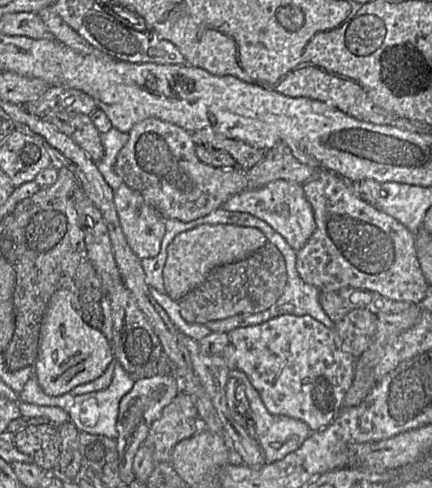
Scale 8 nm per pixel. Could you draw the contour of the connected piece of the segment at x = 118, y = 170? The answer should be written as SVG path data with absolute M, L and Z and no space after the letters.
M148 118L133 125L127 143L116 157L114 172L163 219L190 222L220 208L230 197L244 190L257 189L275 180L303 184L321 170L300 163L286 145L267 150L262 160L248 170L209 166L197 158L195 149L188 131Z

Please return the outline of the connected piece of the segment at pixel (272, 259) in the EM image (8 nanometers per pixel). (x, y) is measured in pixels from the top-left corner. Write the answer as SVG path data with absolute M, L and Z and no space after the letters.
M266 243L241 261L213 269L202 284L178 302L180 314L187 323L201 325L236 315L257 314L277 302L286 284L285 260L274 245Z

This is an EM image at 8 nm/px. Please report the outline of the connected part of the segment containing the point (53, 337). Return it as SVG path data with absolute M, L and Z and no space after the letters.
M68 289L56 291L48 303L40 329L39 353L34 376L43 391L51 396L99 378L115 359L111 342L100 329L85 323L76 296Z

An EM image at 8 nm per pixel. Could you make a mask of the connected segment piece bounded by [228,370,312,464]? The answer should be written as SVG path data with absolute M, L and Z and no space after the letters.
M229 370L229 377L239 380L248 398L254 435L263 452L266 464L283 459L297 450L312 433L302 421L288 416L271 414L261 396L240 370Z

